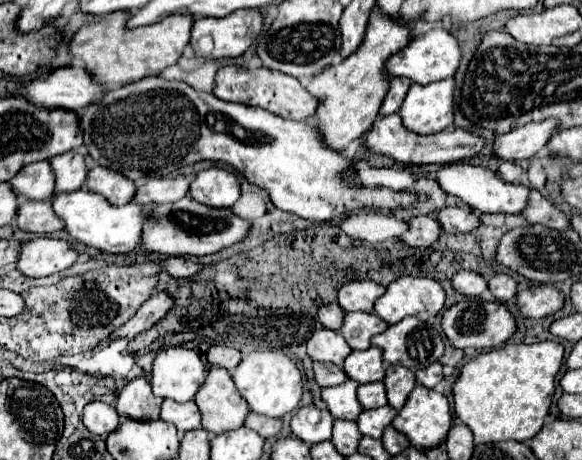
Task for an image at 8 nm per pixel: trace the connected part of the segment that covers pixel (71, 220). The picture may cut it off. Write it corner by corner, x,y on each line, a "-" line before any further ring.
78,189
72,193
58,193
52,197
52,209
58,219
64,223
64,231
68,235
88,247
106,251
106,253
130,253
138,247
138,239
142,235
142,219
150,213
150,207
138,207
134,203
122,207
110,207
102,195
96,195
88,189

